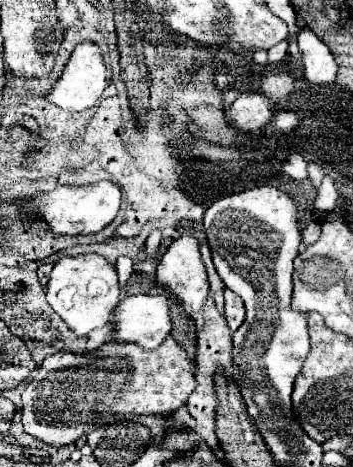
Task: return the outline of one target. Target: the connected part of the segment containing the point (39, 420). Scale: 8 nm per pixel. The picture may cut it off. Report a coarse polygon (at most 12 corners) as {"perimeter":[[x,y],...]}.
{"perimeter":[[172,337],[46,357],[26,433],[70,445],[110,415],[170,415],[194,365]]}

